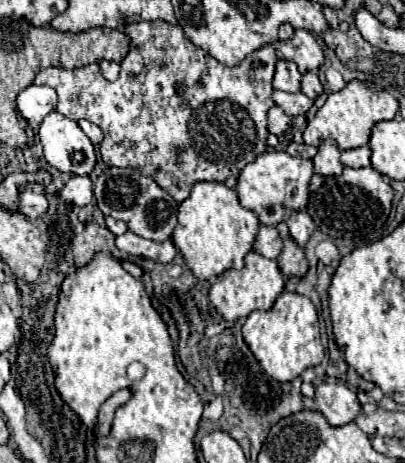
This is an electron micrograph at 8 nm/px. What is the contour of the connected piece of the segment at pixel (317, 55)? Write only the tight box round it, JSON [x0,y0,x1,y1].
[276,30,324,74]

